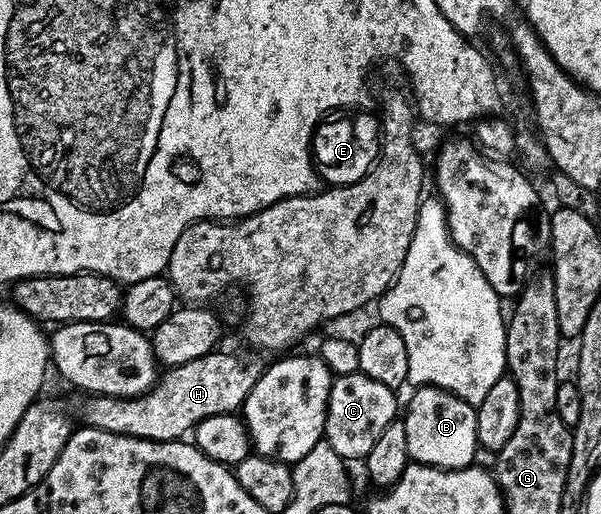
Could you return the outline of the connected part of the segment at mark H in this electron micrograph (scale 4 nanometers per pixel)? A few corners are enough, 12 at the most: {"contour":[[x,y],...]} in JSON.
{"contour":[[214,349],[131,397],[90,394],[87,427],[171,443],[245,405],[262,364]]}

